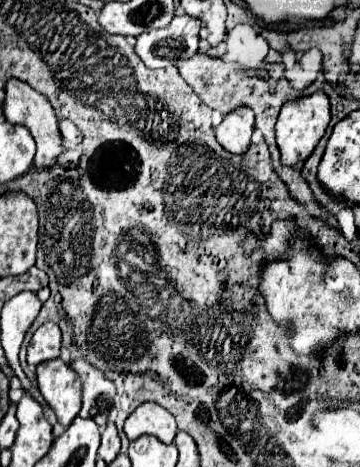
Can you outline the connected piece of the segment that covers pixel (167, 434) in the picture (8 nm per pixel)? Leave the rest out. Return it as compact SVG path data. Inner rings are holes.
M141 403L125 421L125 435L135 441L141 435L155 435L161 443L173 443L177 433L175 417L157 403Z

